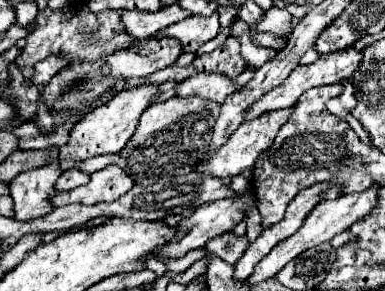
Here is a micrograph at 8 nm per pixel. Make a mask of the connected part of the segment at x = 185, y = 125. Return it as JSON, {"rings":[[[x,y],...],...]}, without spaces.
{"rings":[[[198,97],[190,99],[168,99],[164,103],[156,103],[148,107],[140,119],[136,133],[126,143],[126,147],[120,153],[114,155],[100,155],[96,159],[86,159],[82,165],[84,171],[96,171],[104,169],[106,165],[118,165],[134,179],[138,185],[154,185],[158,183],[170,183],[174,177],[186,175],[194,169],[194,165],[204,159],[204,153],[210,151],[212,143],[212,127],[218,119],[220,103],[204,101]]]}

